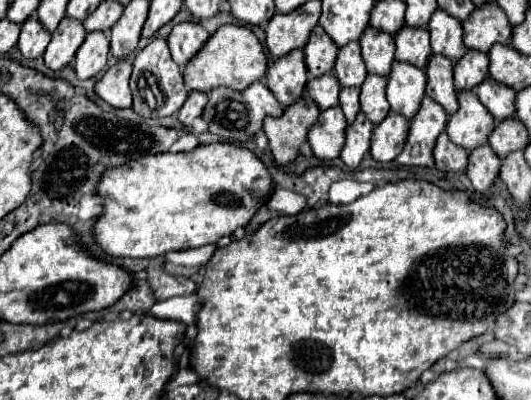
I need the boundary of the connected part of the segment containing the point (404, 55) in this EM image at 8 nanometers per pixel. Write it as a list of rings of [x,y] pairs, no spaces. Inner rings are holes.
[[[402,25],[402,29],[394,33],[394,43],[396,43],[396,59],[398,61],[412,63],[420,69],[426,67],[428,57],[432,55],[428,29]]]

